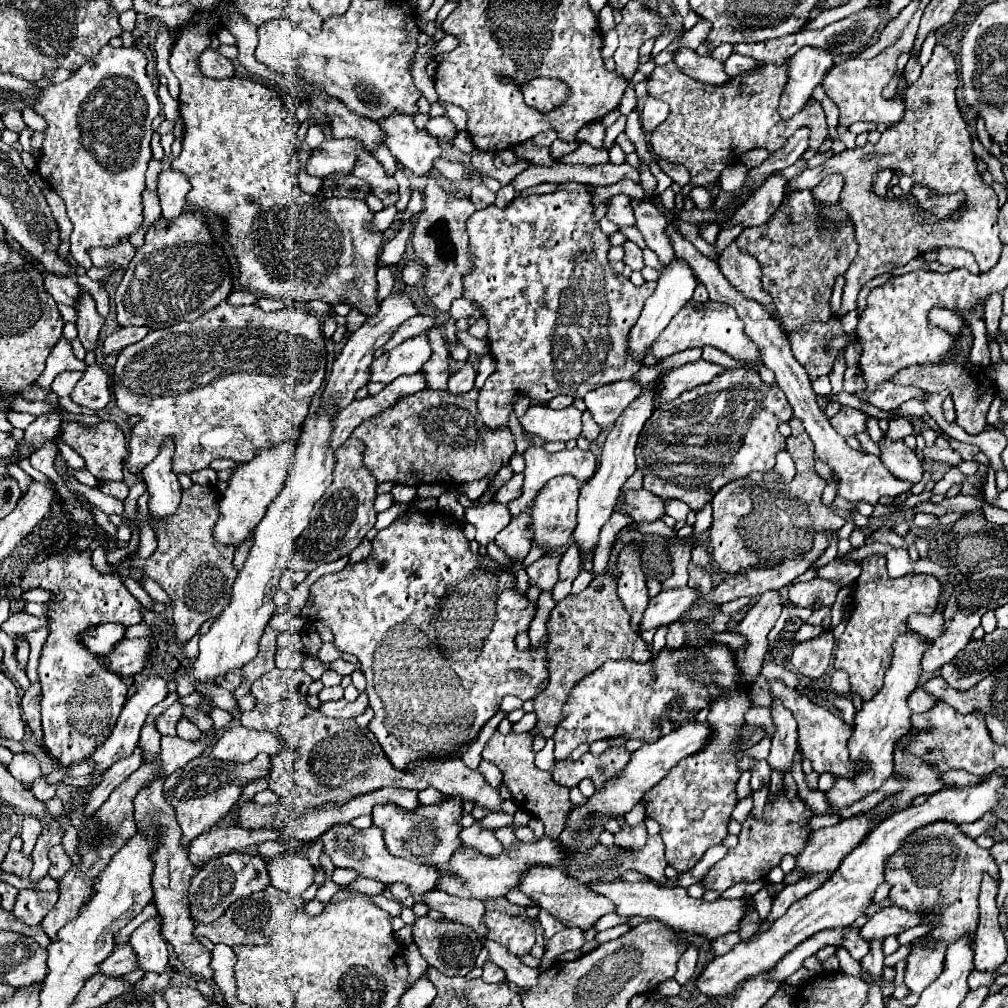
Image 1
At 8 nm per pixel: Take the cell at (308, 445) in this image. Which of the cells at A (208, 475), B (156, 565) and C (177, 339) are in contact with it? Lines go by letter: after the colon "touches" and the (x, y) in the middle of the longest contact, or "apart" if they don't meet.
A: apart
B: touches (230, 596)
C: touches (303, 423)

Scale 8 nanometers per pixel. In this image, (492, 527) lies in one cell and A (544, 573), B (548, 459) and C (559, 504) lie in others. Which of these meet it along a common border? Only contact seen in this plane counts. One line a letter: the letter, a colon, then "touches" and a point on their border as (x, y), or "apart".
A: apart
B: touches (509, 511)
C: apart

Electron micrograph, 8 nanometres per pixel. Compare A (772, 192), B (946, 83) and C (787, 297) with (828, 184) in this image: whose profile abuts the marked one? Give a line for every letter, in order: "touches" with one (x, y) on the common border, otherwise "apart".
A: apart
B: touches (831, 174)
C: touches (815, 198)

